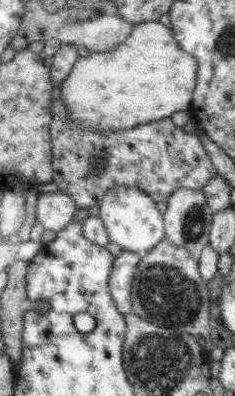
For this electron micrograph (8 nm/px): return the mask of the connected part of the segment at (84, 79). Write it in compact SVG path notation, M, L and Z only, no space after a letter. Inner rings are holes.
M146 22L133 26L133 30L130 35L117 45L116 49L112 51L105 51L100 53L91 53L89 56L78 57L76 63L73 65L72 72L68 75L67 81L61 86L60 96L64 98L64 104L66 104L66 112L70 116L72 123L78 124L80 128L86 128L86 130L114 130L128 129L136 125L147 124L153 121L158 121L164 118L170 118L170 115L174 111L189 111L190 103L192 103L192 93L196 88L197 74L198 74L198 60L190 53L184 52L176 38L172 35L172 28L160 23L160 22Z

